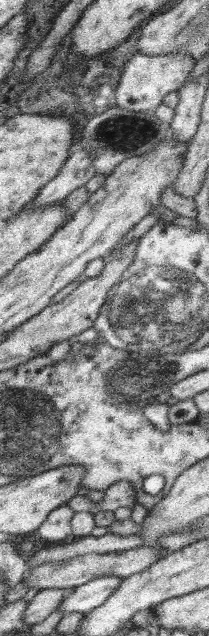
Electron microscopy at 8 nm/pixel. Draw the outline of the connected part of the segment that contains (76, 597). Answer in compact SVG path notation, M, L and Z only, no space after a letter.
M104 575L88 581L83 586L74 588L68 597L64 597L56 610L63 611L63 616L72 612L86 616L106 602L114 590L120 587L121 579L119 576Z

